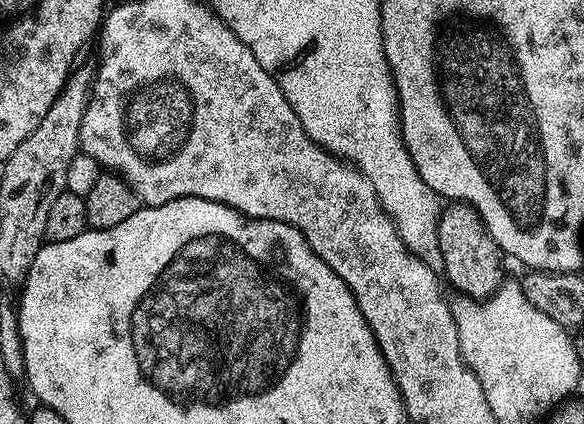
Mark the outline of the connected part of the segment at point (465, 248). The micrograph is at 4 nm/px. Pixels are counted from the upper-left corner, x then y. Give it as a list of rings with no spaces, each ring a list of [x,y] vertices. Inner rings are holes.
[[[458,200],[444,205],[439,211],[439,251],[443,257],[441,270],[471,298],[490,297],[503,285],[505,255],[497,240],[487,231],[481,216],[467,202]]]

